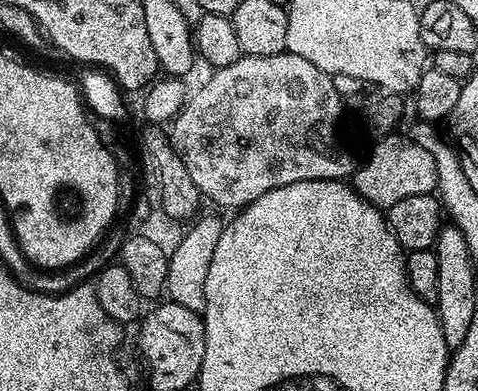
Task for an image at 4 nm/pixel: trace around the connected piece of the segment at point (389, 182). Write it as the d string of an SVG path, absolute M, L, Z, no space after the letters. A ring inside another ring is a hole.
M393 131L377 138L366 159L355 168L352 185L361 197L381 209L411 195L434 193L437 190L436 163L432 155L418 147L407 134Z

